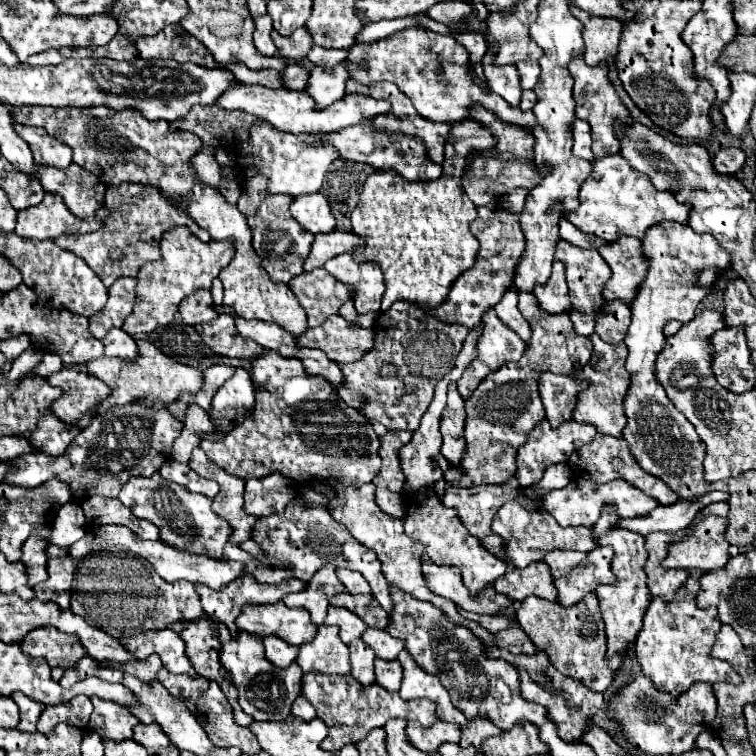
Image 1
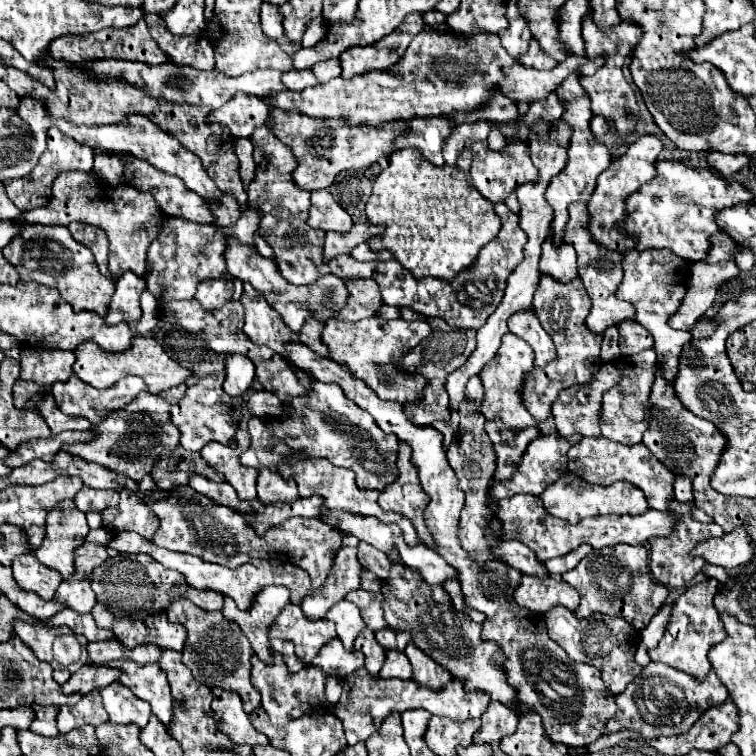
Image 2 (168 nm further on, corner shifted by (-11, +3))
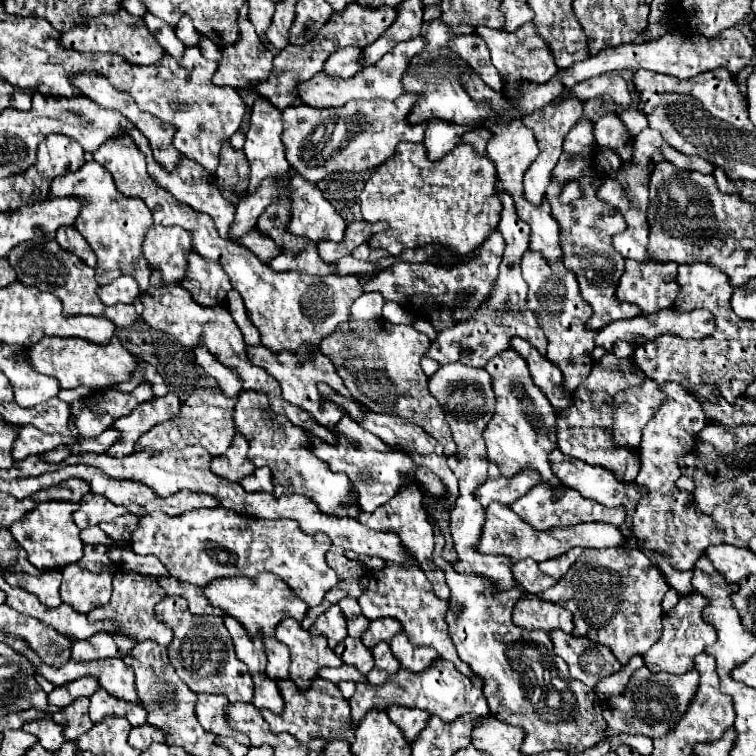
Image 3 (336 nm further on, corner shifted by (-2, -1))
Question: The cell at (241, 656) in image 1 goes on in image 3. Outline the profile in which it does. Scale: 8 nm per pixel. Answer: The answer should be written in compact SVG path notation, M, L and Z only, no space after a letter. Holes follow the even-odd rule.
M316 678L312 688L308 692L300 692L292 680L280 680L278 688L282 692L282 698L286 702L284 714L276 716L268 710L262 710L264 720L270 724L270 730L274 734L280 732L288 732L294 734L294 738L298 738L300 742L310 742L314 738L326 738L330 740L346 740L346 742L354 742L354 730L350 730L350 704L348 700L342 696L340 688L332 682L326 682L322 678Z

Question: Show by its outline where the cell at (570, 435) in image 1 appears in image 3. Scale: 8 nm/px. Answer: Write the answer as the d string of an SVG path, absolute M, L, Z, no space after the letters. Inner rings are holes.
M490 462L488 480L476 490L476 500L486 508L492 502L500 504L512 504L518 498L522 498L532 486L540 482L538 474L534 470L522 470L514 478L504 478L494 462Z

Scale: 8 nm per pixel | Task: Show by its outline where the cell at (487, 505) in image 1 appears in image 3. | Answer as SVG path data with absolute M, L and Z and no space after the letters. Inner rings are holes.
M522 560L522 562L516 562L514 564L514 580L518 584L522 584L530 594L540 594L542 590L554 586L558 582L558 578L552 578L552 576L546 576L538 570L538 564L534 560Z

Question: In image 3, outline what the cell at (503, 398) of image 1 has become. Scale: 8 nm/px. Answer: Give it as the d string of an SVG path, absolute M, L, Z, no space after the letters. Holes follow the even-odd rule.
M526 250L520 266L522 278L528 284L528 306L536 314L542 330L548 336L548 360L562 370L566 390L574 392L578 384L582 384L588 378L594 366L592 350L596 334L586 330L586 322L592 314L590 304L582 298L574 274L562 262L546 262L542 254Z

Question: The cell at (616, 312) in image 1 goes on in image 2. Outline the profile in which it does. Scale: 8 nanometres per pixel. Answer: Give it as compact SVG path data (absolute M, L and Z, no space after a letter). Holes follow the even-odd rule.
M635 320L619 322L617 330L619 330L619 348L621 348L621 354L625 356L637 354L639 350L653 346L651 334L647 334L647 330L643 330L643 326L639 326L639 322Z

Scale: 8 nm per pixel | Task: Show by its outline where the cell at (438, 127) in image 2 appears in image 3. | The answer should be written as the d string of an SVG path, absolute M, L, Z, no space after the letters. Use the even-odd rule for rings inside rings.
M438 118L430 120L428 128L426 128L426 136L424 136L424 146L428 148L428 156L432 160L444 158L458 144L462 134L466 134L473 128L476 128L476 125L457 125ZM456 134L458 134L458 138L456 138ZM428 140L432 140L432 142L428 142Z

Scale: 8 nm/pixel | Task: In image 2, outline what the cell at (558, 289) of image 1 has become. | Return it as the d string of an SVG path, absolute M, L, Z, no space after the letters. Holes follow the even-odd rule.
M551 238L545 240L543 254L539 260L539 272L549 274L551 278L555 278L559 282L575 280L579 276L575 248L569 244L561 244L561 248L555 248L551 244Z

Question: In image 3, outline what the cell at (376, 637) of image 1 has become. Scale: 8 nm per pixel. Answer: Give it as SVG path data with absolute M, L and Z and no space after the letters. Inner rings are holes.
M378 618L378 620L370 622L366 634L362 634L362 642L366 648L372 648L376 642L382 642L382 640L388 642L400 630L402 630L402 626L396 618Z

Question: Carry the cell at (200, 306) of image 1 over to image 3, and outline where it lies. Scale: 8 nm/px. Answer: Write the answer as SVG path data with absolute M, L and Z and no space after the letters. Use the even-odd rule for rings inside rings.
M196 252L188 256L186 278L182 278L180 286L190 292L196 304L200 306L220 306L226 300L226 294L232 290L232 284L222 270L220 262L206 260Z

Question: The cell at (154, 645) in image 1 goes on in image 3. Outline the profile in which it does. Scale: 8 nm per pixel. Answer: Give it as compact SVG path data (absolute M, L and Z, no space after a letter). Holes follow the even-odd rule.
M120 568L114 574L112 600L106 606L94 608L88 614L88 618L90 618L90 622L98 622L98 620L116 622L120 626L120 634L126 634L128 638L134 638L136 642L154 640L160 646L168 646L172 642L172 630L154 618L154 606L164 598L164 594L166 594L164 588L158 584L158 580L154 576Z

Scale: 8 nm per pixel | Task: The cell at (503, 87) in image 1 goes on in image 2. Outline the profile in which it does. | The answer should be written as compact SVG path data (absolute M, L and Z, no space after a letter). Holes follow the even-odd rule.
M507 2L507 20L509 20L509 28L499 32L499 38L503 42L503 48L509 52L511 58L521 58L527 52L527 46L531 42L531 32L523 20L523 16L519 14L515 2Z

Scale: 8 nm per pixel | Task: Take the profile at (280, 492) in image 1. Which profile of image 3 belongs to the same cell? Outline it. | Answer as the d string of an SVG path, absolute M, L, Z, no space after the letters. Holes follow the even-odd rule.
M256 468L250 476L242 478L242 488L246 488L248 492L272 492L272 472L270 468Z

